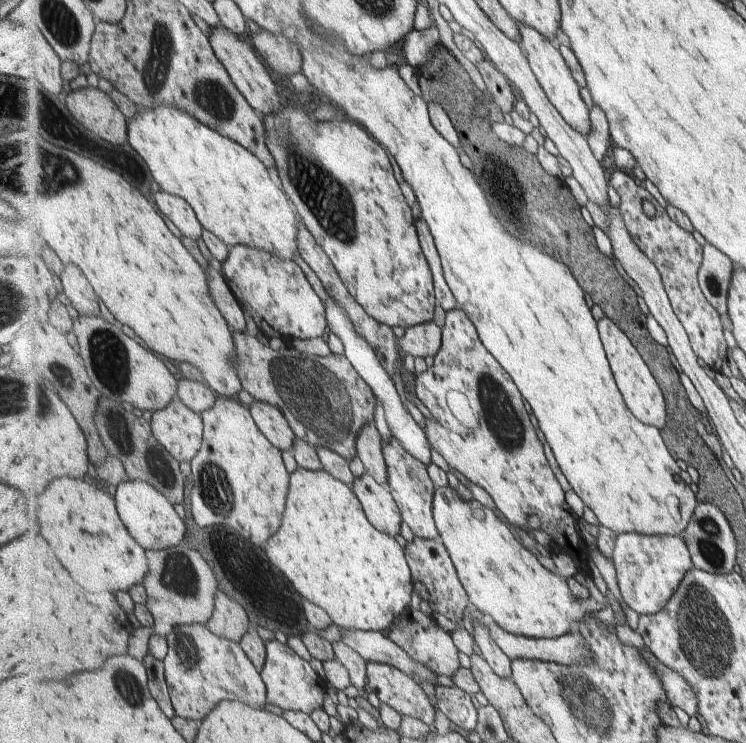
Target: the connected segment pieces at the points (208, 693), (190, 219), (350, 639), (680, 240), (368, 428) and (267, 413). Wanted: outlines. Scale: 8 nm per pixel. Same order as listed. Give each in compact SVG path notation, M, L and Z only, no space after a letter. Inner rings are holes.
M197 623L176 626L167 640L170 652L164 660L166 681L180 717L203 720L223 701L239 701L258 709L267 706L266 682L239 643L220 637L209 626Z
M159 189L159 194L155 196L159 210L178 228L181 234L193 238L203 236L204 227L199 218L197 218L193 206L180 196L168 193Z
M339 629L341 640L353 647L353 650L356 650L367 662L387 663L411 675L417 682L423 679L425 682L431 681L436 684L437 674L408 655L389 635L385 636L379 631Z
M617 169L610 177L610 185L616 188L621 197L619 209L632 239L655 263L662 274L674 311L686 328L697 356L705 364L719 366L719 370L721 370L721 366L727 360L727 354L730 353L730 348L727 346L727 340L725 340L724 322L719 311L707 300L700 285L698 274L704 261L704 246L693 238L693 234L680 227L669 216L666 208L662 208L655 202L651 192L643 184L635 182L635 177L632 174ZM645 200L650 201L655 206L656 215L653 219L648 218L645 212L641 211Z
M367 423L356 441L358 458L365 466L365 472L380 483L388 482L388 468L384 457L381 434L375 423Z
M254 400L250 409L263 434L266 434L279 450L294 450L297 436L278 406L270 402Z

